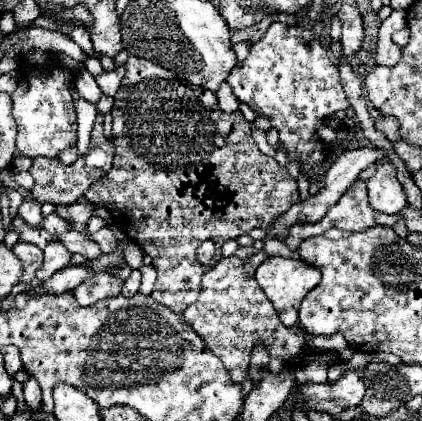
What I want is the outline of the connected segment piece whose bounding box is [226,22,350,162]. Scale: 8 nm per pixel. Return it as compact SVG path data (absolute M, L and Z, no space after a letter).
M270 24L264 38L250 46L246 60L232 68L226 82L240 102L246 102L258 116L272 118L272 126L280 132L280 144L290 152L290 160L300 158L300 162L312 152L310 140L316 136L316 124L350 106L336 64L308 26Z

